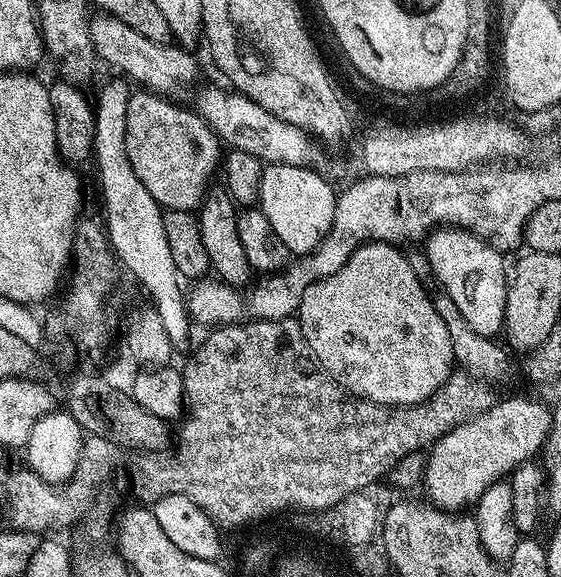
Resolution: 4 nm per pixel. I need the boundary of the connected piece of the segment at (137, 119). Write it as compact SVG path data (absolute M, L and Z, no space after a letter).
M138 92L131 93L127 104L127 152L132 171L161 207L166 210L191 212L201 207L202 199L211 189L210 181L214 178L214 169L217 166L219 169L220 159L224 154L218 135L199 114L194 113L193 109L186 107L185 110L184 107L173 106L172 103L165 102L154 94L138 94Z

